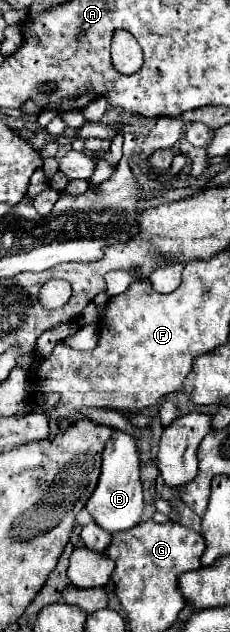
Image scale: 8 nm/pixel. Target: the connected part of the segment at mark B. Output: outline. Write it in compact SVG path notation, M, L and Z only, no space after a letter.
M112 430L112 438L108 440L102 454L102 474L92 498L86 504L86 510L92 514L94 522L108 532L130 530L140 522L144 508L142 498L142 482L140 482L140 452L134 436Z

